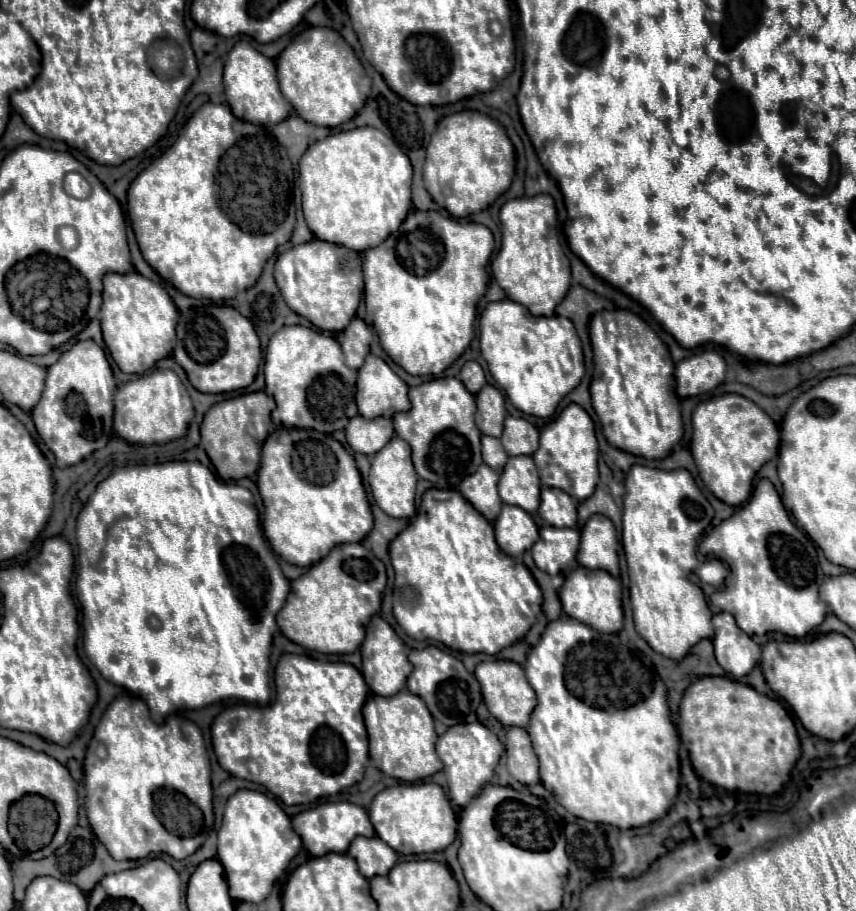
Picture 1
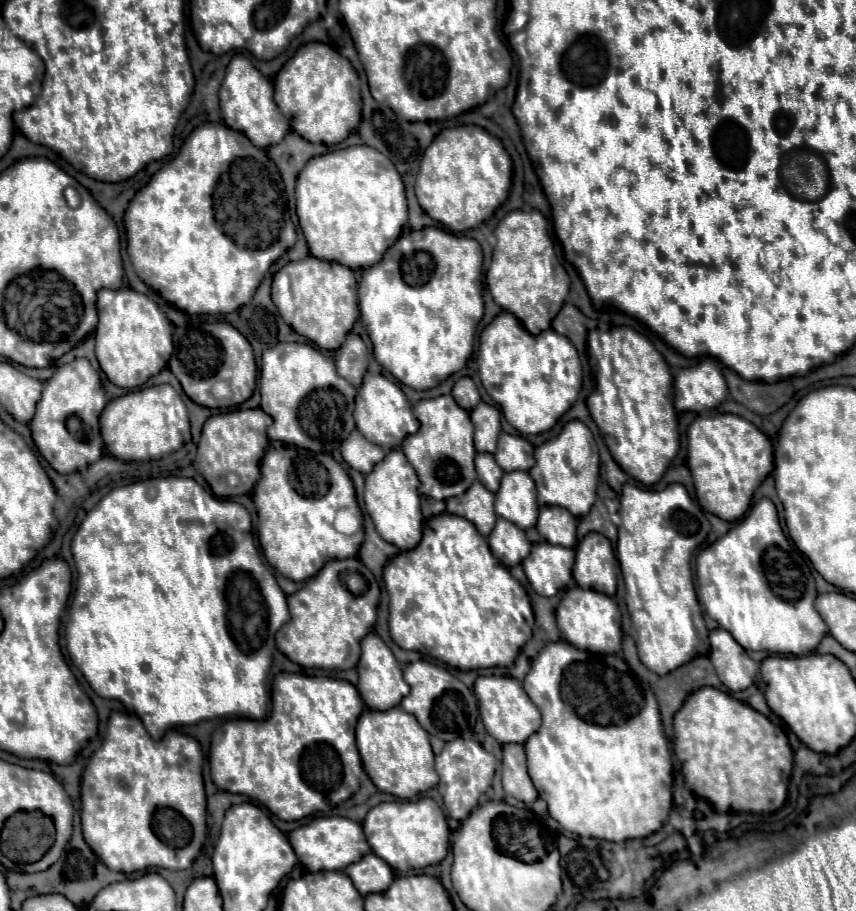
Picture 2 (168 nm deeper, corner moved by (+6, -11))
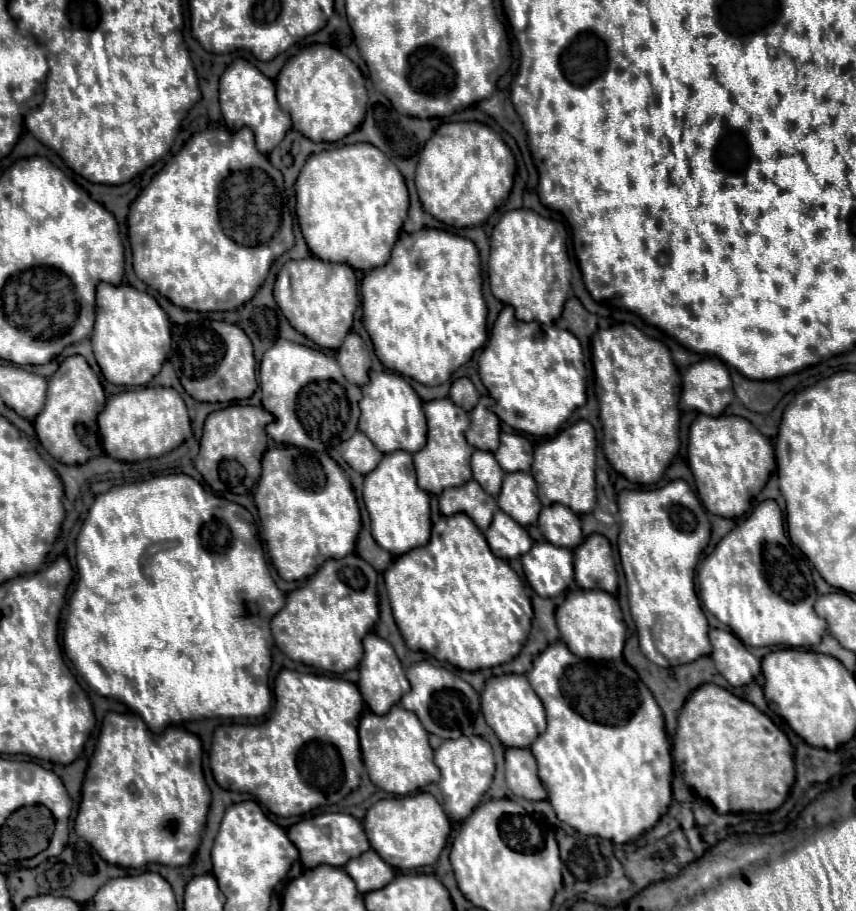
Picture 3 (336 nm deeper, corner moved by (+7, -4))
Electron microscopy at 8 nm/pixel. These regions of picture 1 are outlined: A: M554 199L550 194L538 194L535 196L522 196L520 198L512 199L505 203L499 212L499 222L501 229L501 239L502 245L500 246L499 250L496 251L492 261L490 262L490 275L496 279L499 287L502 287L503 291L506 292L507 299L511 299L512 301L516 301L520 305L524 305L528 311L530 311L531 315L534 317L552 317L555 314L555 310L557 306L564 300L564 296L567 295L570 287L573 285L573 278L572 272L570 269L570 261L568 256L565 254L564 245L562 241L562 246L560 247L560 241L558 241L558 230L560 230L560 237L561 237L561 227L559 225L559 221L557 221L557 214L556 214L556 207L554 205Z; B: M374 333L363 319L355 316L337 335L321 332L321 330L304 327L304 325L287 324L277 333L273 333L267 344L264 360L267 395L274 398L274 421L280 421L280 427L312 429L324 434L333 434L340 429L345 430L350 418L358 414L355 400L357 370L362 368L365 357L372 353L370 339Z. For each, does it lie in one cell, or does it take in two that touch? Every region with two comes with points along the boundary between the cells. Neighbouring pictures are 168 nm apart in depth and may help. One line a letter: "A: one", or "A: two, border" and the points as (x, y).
A: one
B: two, border (336, 335), (335, 337), (340, 345), (345, 364), (356, 370)

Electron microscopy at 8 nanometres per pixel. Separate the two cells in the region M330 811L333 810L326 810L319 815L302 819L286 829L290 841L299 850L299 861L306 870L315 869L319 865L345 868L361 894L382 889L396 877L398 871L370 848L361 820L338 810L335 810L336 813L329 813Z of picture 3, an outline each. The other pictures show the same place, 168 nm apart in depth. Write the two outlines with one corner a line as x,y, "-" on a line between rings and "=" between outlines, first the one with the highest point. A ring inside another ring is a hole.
326,810
326,812
308,819
302,819
291,825
289,829
286,829
286,833
291,842
295,844
295,848
299,850
299,861
306,870
315,869
319,865
332,865
333,867
342,867
352,858
359,857
362,853
367,852
370,849
369,840
367,839
362,821
356,819
351,814
343,813
341,811
335,810
336,813
329,813
333,810
=
373,848
359,857
352,858
344,865
344,868
361,894
382,889
398,873
396,868
383,861
383,858
379,857

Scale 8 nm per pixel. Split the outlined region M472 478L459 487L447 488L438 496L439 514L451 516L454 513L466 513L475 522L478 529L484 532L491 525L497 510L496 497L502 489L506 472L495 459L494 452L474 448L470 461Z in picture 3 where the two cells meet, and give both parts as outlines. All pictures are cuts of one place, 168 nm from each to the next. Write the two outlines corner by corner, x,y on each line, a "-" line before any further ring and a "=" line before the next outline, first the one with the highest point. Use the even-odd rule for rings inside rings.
474,448
470,461
472,478
482,485
490,496
496,498
502,489
506,472
495,459
494,452
=
473,478
462,486
444,489
438,500
439,514
466,513
481,532
489,528
497,510
496,498
483,490

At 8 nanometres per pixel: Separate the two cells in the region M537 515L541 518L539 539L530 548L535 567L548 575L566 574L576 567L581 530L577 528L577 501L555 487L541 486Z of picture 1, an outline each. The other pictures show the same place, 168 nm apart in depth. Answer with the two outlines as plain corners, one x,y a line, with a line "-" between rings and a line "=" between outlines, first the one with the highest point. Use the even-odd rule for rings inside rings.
542,485
536,513
543,524
577,528
577,501
562,489
=
541,523
539,539
530,548
535,567
550,576
568,573
577,565
580,539
579,528
559,528

